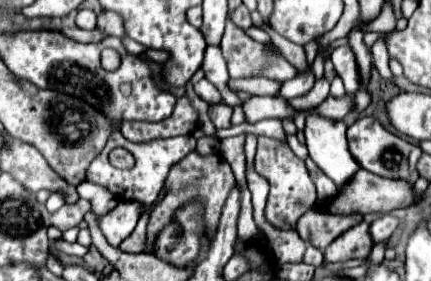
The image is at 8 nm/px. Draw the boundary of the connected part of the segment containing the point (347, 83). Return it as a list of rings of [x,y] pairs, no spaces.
[[[338,47],[332,51],[330,55],[332,63],[334,63],[334,69],[336,73],[340,75],[340,79],[344,81],[344,87],[346,87],[346,93],[352,95],[360,89],[360,83],[358,83],[358,69],[356,69],[356,61],[354,61],[354,55],[348,47]]]

